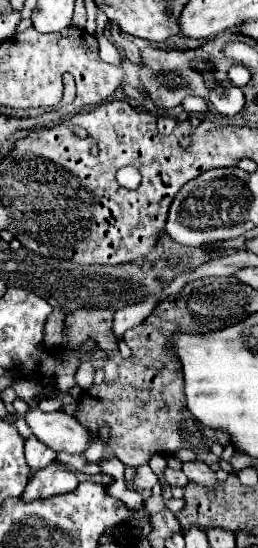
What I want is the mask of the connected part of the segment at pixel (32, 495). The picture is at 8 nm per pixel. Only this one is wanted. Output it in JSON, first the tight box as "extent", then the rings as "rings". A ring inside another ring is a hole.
{"extent":[22,462,78,500],"rings":[[[54,462],[52,466],[46,466],[44,470],[38,470],[32,480],[28,482],[22,500],[40,500],[40,498],[52,498],[58,494],[68,494],[78,486],[78,478],[68,472],[64,466]]]}

